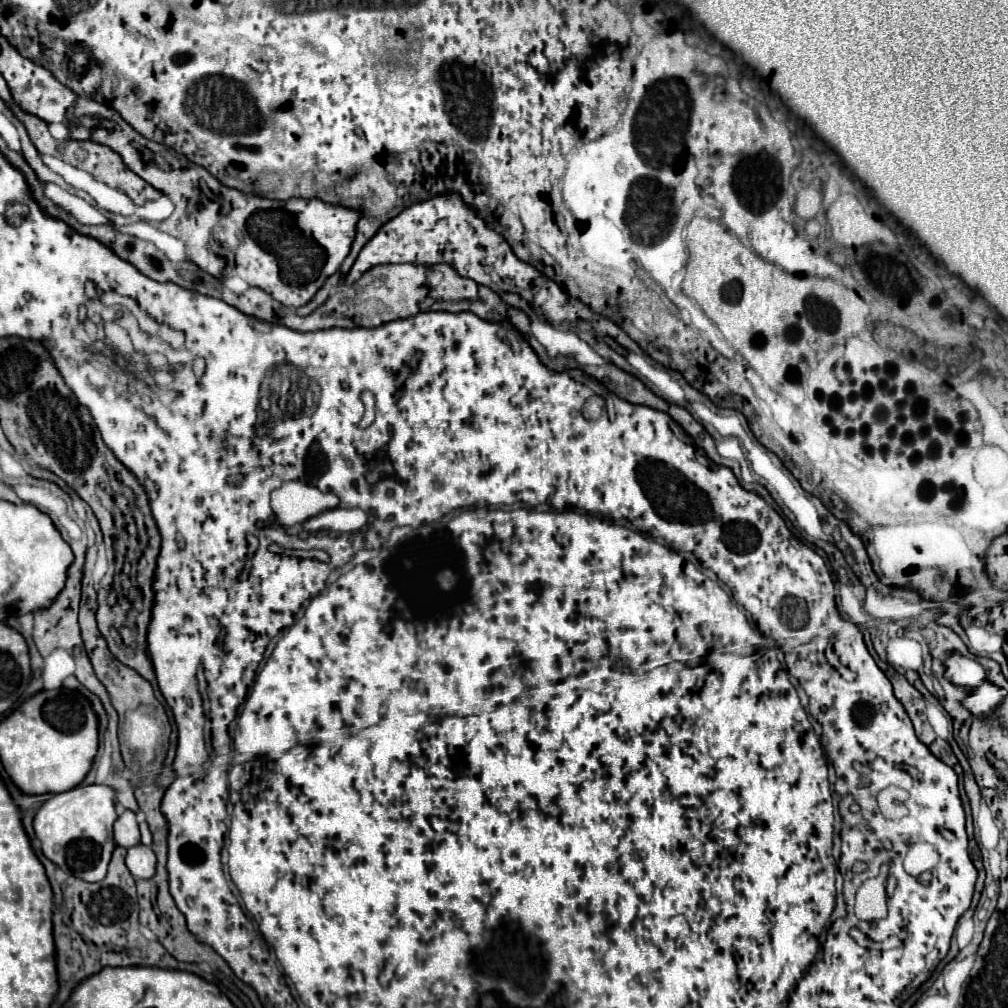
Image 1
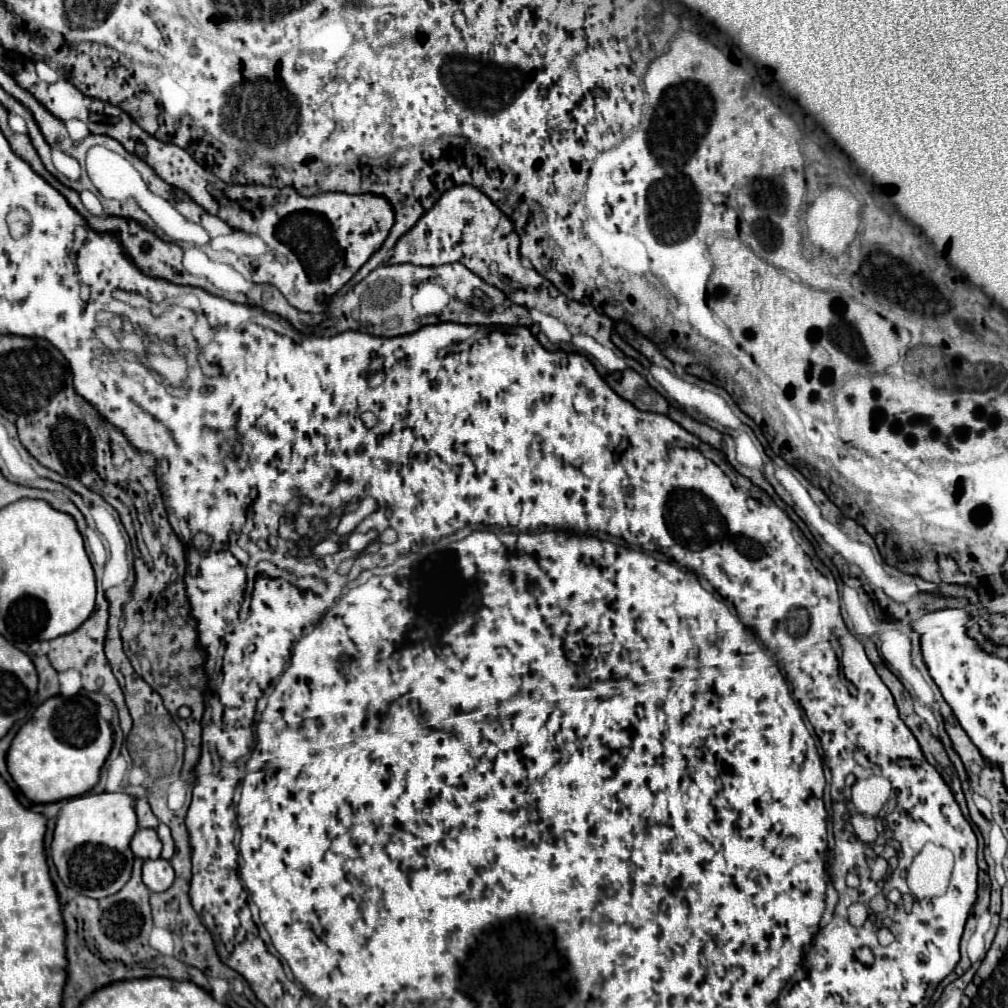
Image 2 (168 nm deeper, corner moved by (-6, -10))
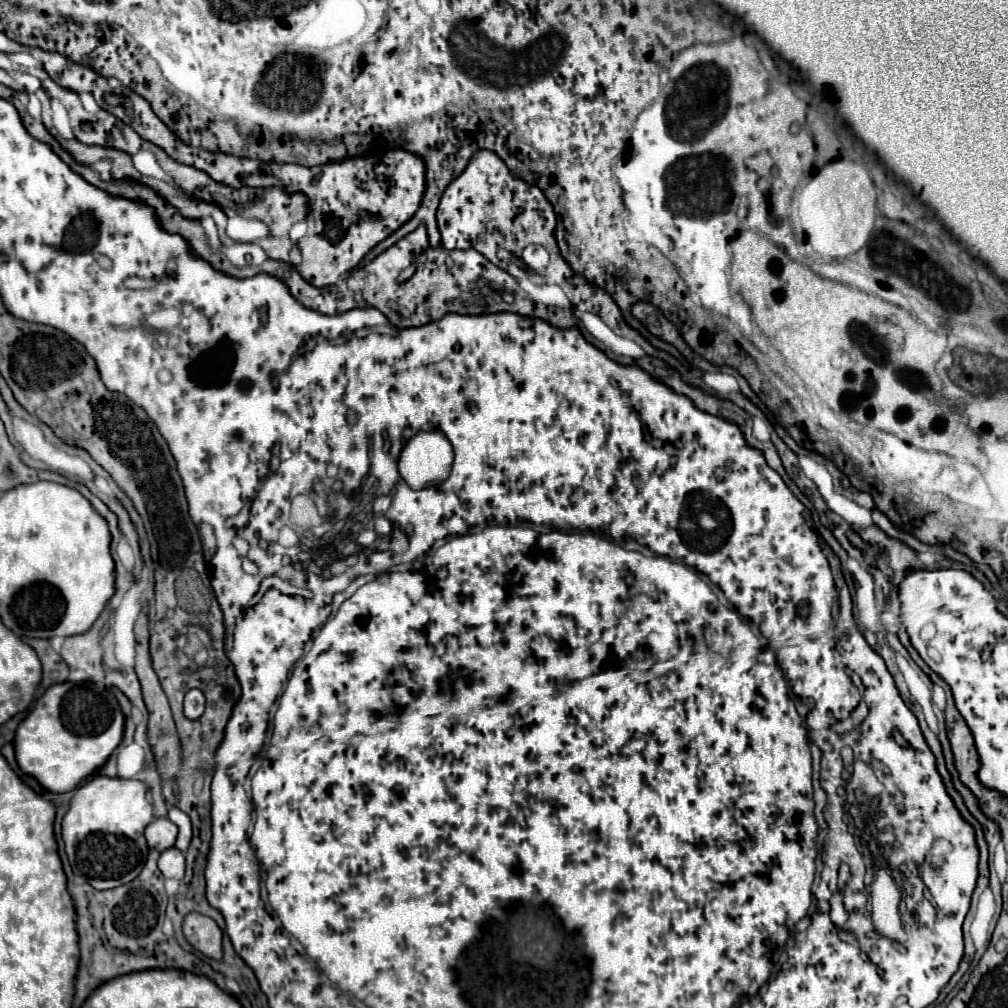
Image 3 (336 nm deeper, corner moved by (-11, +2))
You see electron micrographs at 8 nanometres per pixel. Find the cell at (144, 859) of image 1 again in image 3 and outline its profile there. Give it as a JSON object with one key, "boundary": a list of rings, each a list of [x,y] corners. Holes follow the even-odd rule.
{"boundary":[[[175,847],[165,849],[159,857],[159,869],[161,869],[165,879],[183,879],[183,875],[185,875],[185,855]]]}

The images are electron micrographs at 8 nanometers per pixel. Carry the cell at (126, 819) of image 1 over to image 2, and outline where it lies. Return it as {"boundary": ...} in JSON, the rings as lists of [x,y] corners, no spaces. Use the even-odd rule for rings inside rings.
{"boundary":[[[138,829],[130,841],[130,849],[140,859],[158,859],[162,851],[162,843],[154,829]]]}

